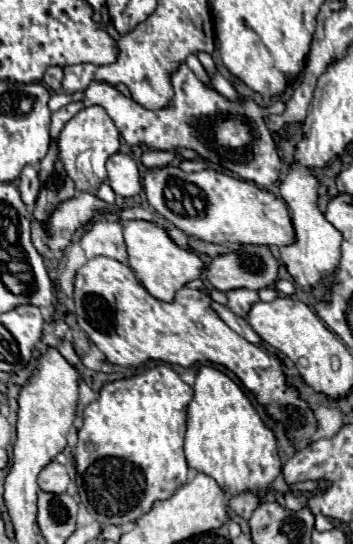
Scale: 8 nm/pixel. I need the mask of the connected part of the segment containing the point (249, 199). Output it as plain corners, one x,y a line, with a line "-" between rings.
168,164
150,168
144,174
144,192
148,204
158,214
194,240
218,246
262,244
278,248
292,242
292,220
286,202
268,190
258,188
254,182
218,170
184,172
178,166

